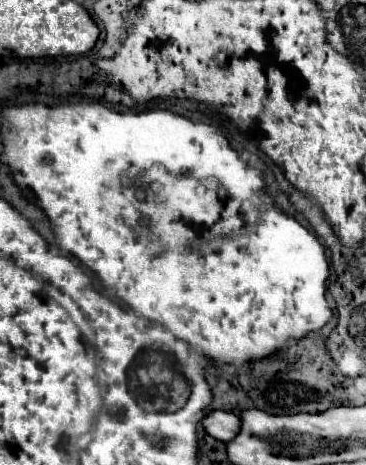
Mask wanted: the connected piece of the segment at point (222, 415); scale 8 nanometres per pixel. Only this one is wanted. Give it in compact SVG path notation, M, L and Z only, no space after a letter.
M213 410L203 416L201 420L205 432L217 440L231 440L235 432L239 432L239 418L235 414L223 412L223 410Z

